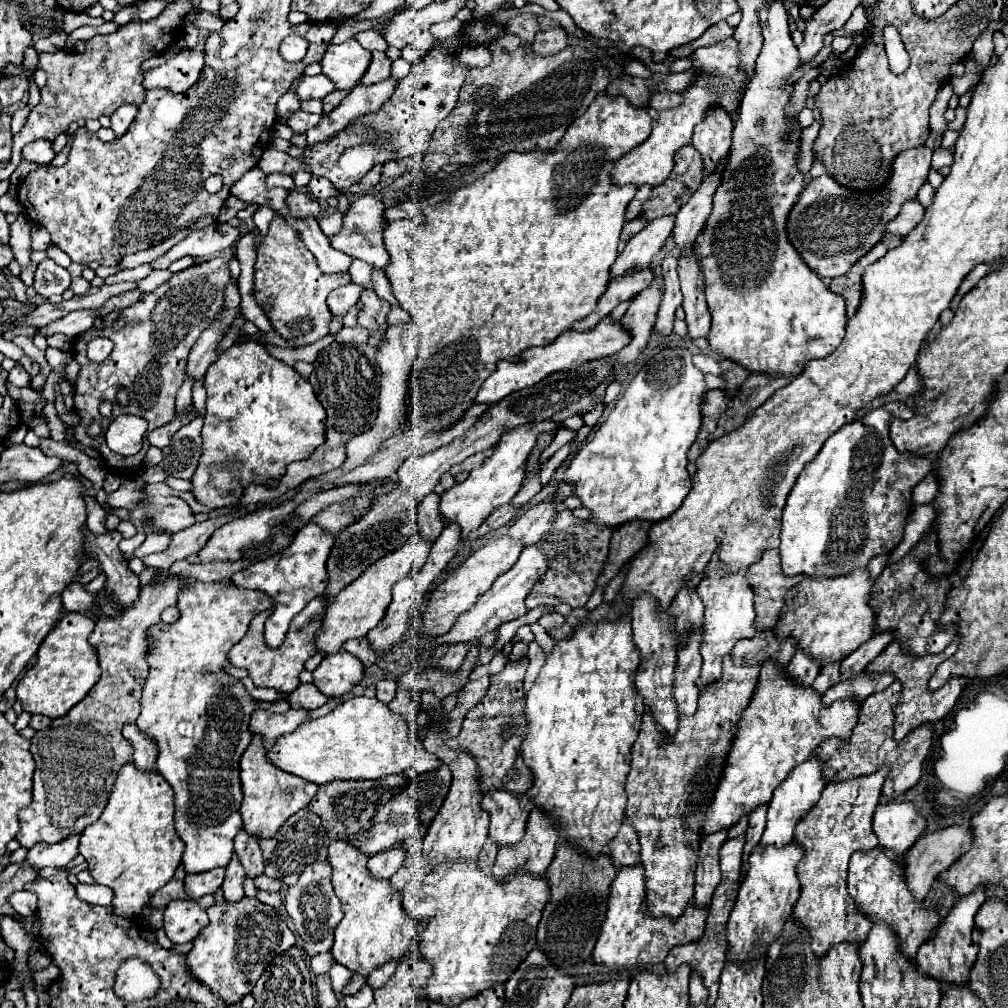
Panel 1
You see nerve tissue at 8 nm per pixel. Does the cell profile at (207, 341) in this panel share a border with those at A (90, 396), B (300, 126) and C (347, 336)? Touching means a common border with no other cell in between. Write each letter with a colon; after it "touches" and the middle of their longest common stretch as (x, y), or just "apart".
A: touches (207, 327)
B: apart
C: apart

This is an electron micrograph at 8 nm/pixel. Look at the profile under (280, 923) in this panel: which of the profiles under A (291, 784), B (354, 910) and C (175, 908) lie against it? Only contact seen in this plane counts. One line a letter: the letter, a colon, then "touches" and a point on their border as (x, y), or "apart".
A: apart
B: apart
C: touches (205, 926)

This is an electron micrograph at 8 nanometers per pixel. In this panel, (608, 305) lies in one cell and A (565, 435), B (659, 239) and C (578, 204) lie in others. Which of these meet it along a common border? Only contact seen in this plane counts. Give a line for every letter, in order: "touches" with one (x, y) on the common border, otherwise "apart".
A: apart
B: touches (631, 270)
C: touches (596, 303)

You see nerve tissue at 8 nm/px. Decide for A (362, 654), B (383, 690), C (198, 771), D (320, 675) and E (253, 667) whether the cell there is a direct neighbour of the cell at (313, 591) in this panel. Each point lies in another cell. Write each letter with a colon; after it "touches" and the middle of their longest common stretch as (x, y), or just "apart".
A: apart
B: apart
C: touches (253, 590)
D: apart
E: touches (288, 627)

